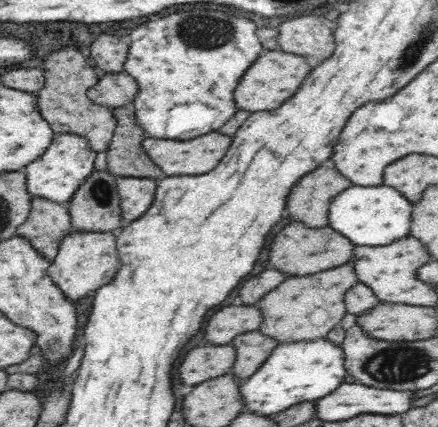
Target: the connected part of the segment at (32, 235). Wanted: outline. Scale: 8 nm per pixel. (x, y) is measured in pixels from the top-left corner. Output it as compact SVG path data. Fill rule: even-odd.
M33 196L29 218L18 226L16 234L24 236L49 260L55 260L59 245L74 230L67 204L57 204Z

